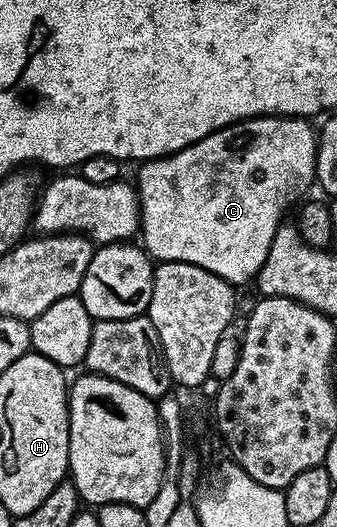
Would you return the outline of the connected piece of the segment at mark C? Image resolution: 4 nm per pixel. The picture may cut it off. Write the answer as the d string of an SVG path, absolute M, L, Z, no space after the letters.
M255 116L252 120L240 120L236 124L226 126L217 132L209 132L206 138L186 146L172 156L160 156L157 160L146 160L139 165L140 173L134 179L136 195L140 198L140 230L139 235L144 236L142 247L153 261L177 260L194 266L202 266L202 270L210 270L210 274L218 274L227 284L241 286L247 282L255 281L260 267L266 262L266 254L270 250L270 242L274 234L282 227L284 215L305 195L308 187L313 187L316 175L316 138L315 127L311 128L307 119L299 116Z

